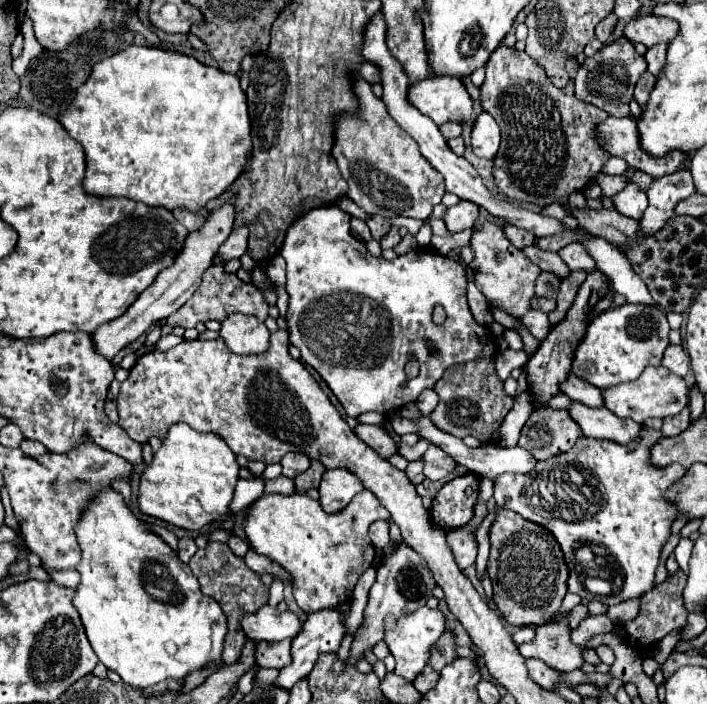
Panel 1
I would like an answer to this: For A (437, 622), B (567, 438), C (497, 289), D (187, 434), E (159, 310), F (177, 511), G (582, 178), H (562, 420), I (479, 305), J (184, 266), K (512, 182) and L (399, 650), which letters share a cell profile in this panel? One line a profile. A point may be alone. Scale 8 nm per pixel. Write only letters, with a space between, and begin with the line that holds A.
A L
B H
C
D F
E J
G K
I

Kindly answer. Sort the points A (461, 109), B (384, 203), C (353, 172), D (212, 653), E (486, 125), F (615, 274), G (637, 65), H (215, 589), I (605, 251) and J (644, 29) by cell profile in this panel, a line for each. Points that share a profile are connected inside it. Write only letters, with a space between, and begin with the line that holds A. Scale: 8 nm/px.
A
B C
D
E
F I
G
H
J

